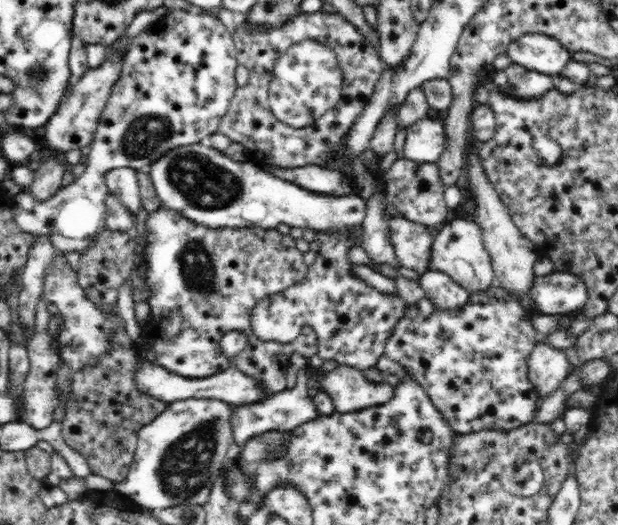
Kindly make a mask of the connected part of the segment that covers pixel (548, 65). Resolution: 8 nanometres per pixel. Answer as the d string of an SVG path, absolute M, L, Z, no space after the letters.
M523 34L509 44L506 54L513 64L558 78L575 57L557 39L544 34Z

